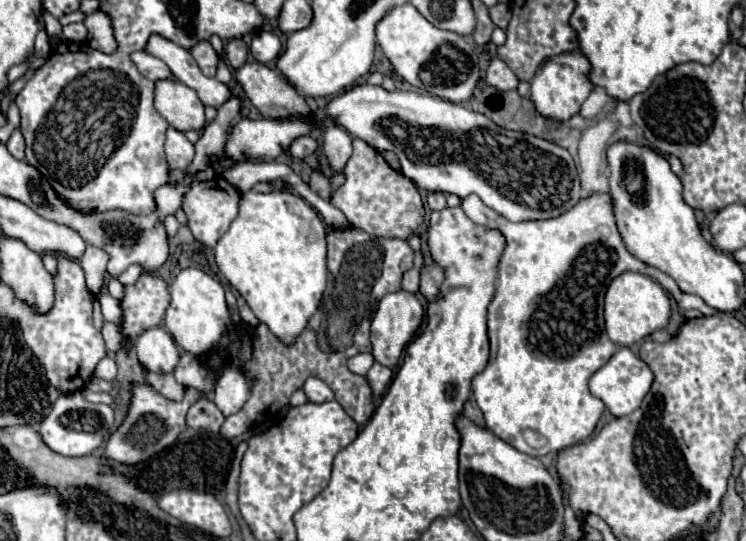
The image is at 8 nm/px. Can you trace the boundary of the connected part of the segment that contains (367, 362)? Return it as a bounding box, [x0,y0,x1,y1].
[348,354,374,376]

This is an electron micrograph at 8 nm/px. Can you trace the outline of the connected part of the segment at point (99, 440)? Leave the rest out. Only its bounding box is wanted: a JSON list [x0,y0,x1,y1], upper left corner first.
[38,392,114,456]

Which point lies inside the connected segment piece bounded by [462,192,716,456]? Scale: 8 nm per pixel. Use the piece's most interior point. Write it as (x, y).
(546, 321)

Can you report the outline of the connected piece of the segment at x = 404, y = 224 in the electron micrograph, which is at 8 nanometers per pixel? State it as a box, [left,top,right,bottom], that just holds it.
[330,138,424,240]

